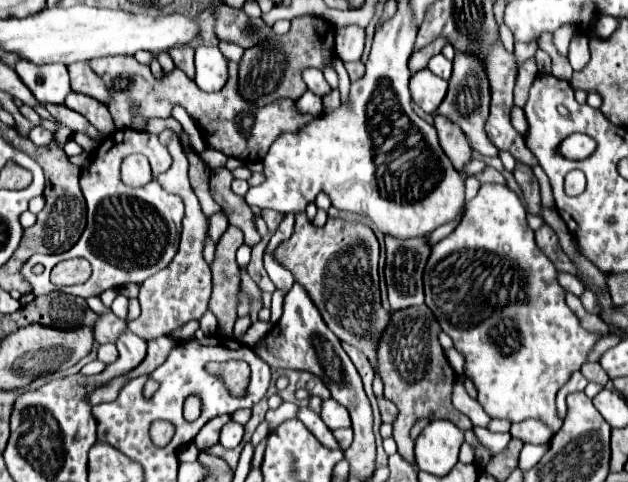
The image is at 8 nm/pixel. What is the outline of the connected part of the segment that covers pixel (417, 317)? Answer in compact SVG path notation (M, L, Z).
M426 305L408 307L404 311L392 313L392 319L378 345L378 369L384 381L384 397L390 399L400 411L398 419L394 421L394 441L404 461L412 465L414 465L414 451L412 451L410 429L418 419L442 417L452 421L462 431L472 429L470 419L460 411L456 411L450 401L456 373L444 357L444 351L438 341L438 331L440 325L436 323L432 311Z

